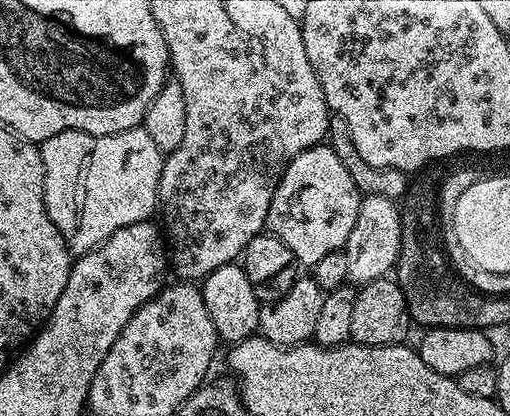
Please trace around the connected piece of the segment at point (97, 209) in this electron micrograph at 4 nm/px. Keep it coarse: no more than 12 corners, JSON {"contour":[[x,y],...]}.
{"contour":[[145,129],[40,143],[45,207],[74,255],[154,217]]}

